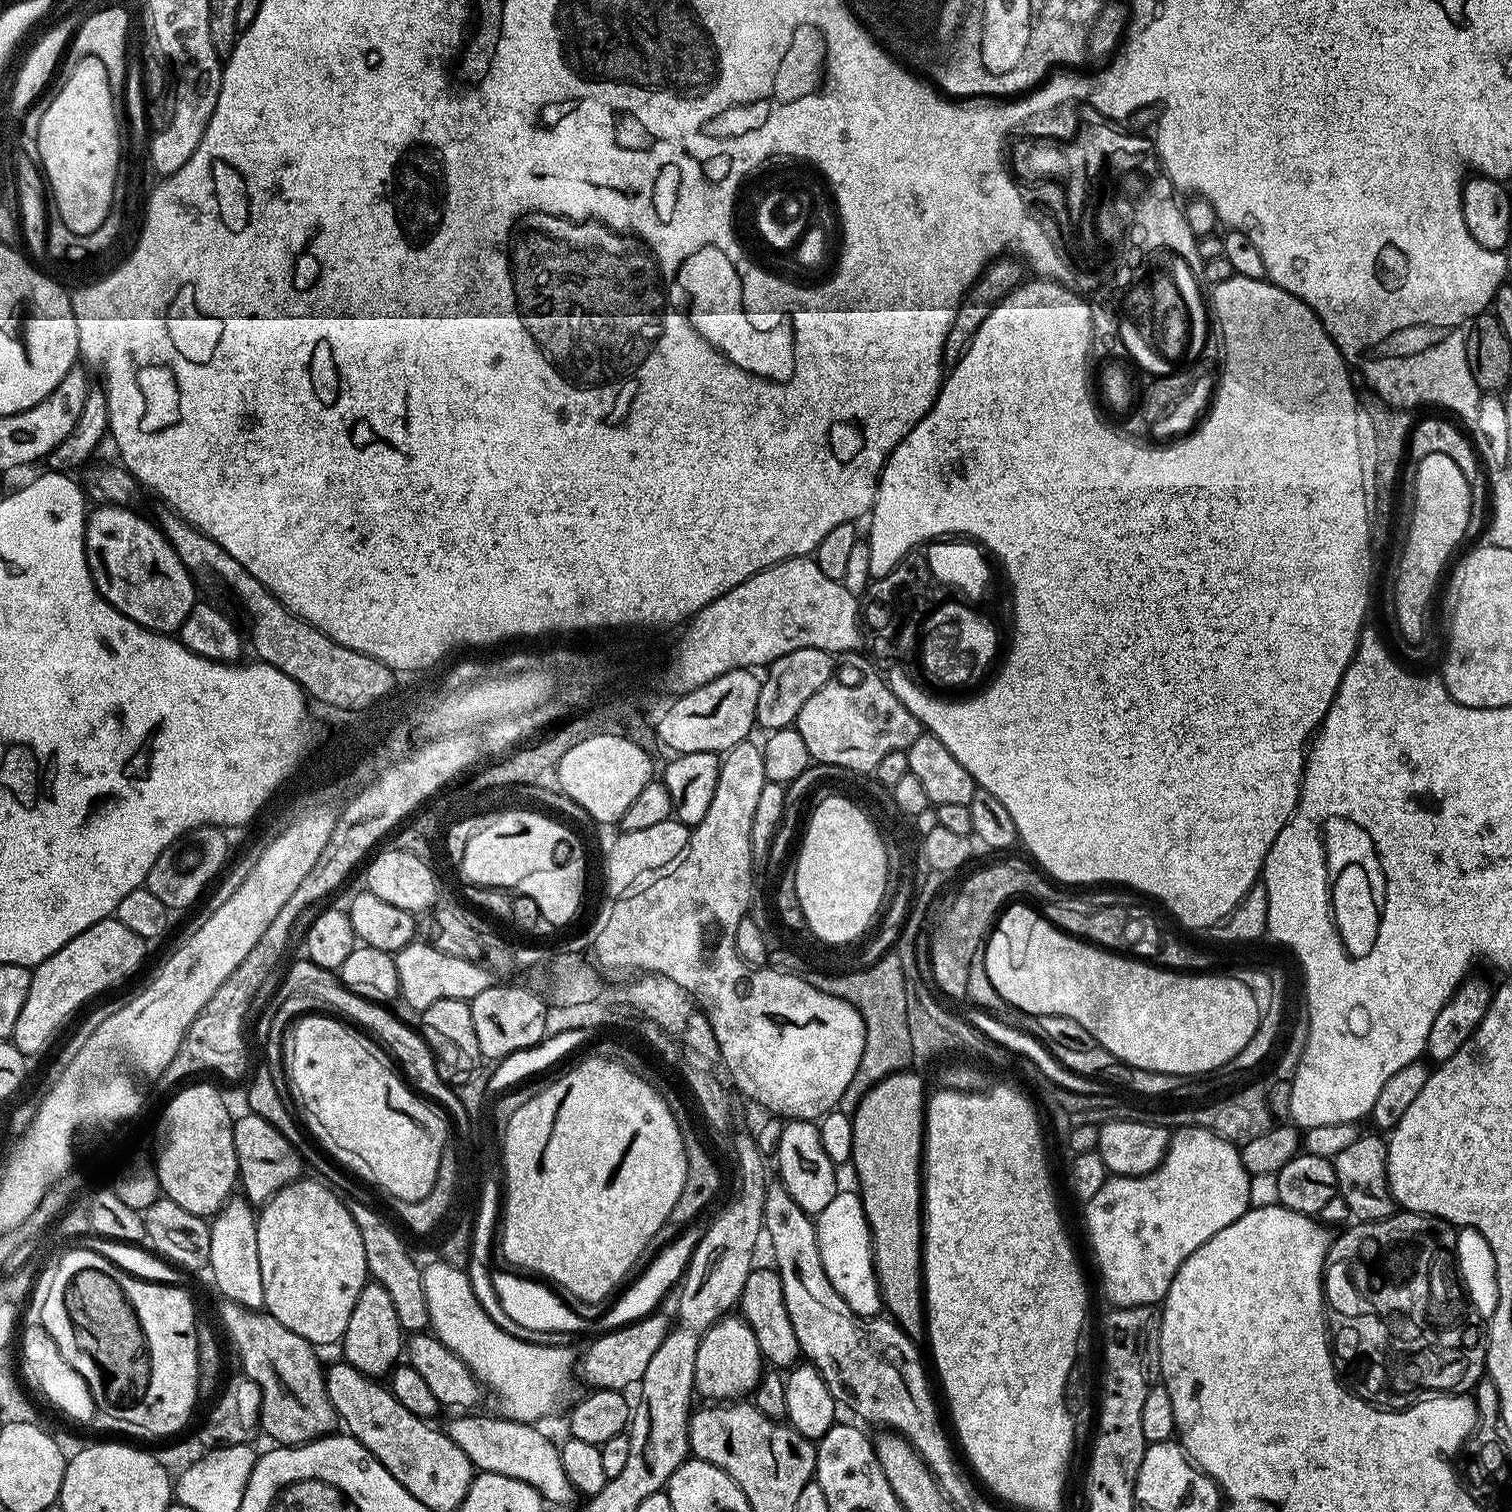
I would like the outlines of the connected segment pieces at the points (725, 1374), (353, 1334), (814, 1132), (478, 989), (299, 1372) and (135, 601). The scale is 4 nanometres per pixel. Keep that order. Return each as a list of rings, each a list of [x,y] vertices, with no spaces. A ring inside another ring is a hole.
[[[739,1315],[721,1316],[716,1323],[711,1324],[704,1332],[702,1342],[698,1346],[698,1358],[694,1358],[695,1391],[705,1396],[708,1402],[732,1402],[744,1398],[755,1389],[762,1375],[762,1353],[758,1346],[758,1338],[754,1338],[754,1330]]]
[[[375,1282],[364,1285],[362,1294],[358,1294],[354,1302],[350,1322],[344,1331],[342,1347],[344,1347],[343,1359],[350,1366],[362,1370],[362,1374],[367,1376],[384,1378],[397,1367],[406,1348],[406,1333],[398,1322],[398,1310],[394,1310],[390,1294],[386,1294],[386,1286]]]
[[[810,1120],[787,1121],[782,1130],[782,1142],[778,1146],[774,1163],[780,1167],[779,1183],[802,1206],[802,1210],[809,1214],[819,1214],[830,1206],[830,1202],[836,1197],[838,1185],[836,1185],[837,1165],[822,1150],[822,1138],[819,1127]]]
[[[431,942],[407,944],[400,952],[395,953],[395,957],[400,996],[415,1010],[429,1008],[434,1002],[442,1002],[446,998],[470,1002],[494,983],[493,973],[483,963],[475,964],[466,958],[454,958],[454,954],[442,954],[442,950],[435,948]]]
[[[221,1299],[220,1303],[220,1324],[219,1327],[222,1329],[224,1327],[224,1332],[226,1335],[232,1339],[232,1344],[236,1347],[236,1352],[240,1355],[240,1364],[242,1367],[243,1375],[249,1376],[253,1382],[257,1384],[260,1388],[260,1393],[262,1394],[262,1402],[260,1403],[260,1428],[262,1432],[265,1432],[270,1439],[276,1440],[277,1445],[280,1446],[295,1446],[297,1444],[308,1444],[312,1440],[318,1440],[321,1436],[327,1436],[329,1434],[335,1433],[338,1428],[338,1417],[334,1406],[330,1402],[330,1398],[326,1394],[326,1382],[324,1381],[324,1374],[326,1371],[325,1365],[322,1363],[320,1365],[320,1360],[316,1357],[317,1349],[313,1345],[308,1343],[306,1338],[302,1338],[298,1334],[294,1334],[294,1330],[286,1330],[286,1326],[282,1326],[282,1322],[278,1322],[274,1317],[268,1315],[267,1311],[264,1310],[253,1310],[251,1308],[244,1308],[238,1302],[233,1300]]]
[[[116,504],[96,506],[88,513],[88,525],[84,535],[84,545],[88,555],[88,565],[101,592],[123,614],[135,623],[152,632],[165,634],[179,633],[182,622],[198,602],[197,585],[194,583],[188,567],[178,558],[178,554],[168,545],[168,539],[155,523],[140,517],[139,511],[131,508],[119,508]]]

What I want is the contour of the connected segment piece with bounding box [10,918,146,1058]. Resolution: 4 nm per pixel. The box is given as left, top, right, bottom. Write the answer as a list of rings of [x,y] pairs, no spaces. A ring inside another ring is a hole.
[[[115,918],[99,920],[94,926],[82,930],[62,950],[50,954],[42,963],[31,969],[32,981],[30,982],[30,994],[26,994],[26,1002],[22,1002],[22,1010],[18,1014],[18,1022],[14,1022],[10,1042],[25,1058],[40,1056],[56,1040],[60,1027],[83,1006],[87,1000],[95,998],[99,992],[112,988],[123,976],[128,976],[144,960],[144,948],[146,942],[134,930],[126,930],[122,922]]]

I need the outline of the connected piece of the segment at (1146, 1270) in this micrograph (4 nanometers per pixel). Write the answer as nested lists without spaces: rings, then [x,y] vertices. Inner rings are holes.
[[[1194,1127],[1178,1128],[1171,1133],[1171,1140],[1164,1160],[1155,1171],[1148,1175],[1109,1175],[1102,1190],[1098,1190],[1098,1194],[1094,1194],[1094,1198],[1087,1200],[1086,1208],[1088,1208],[1088,1236],[1092,1239],[1092,1252],[1096,1255],[1096,1264],[1100,1267],[1101,1278],[1104,1279],[1104,1292],[1113,1300],[1113,1305],[1116,1308],[1142,1308],[1159,1305],[1170,1290],[1170,1282],[1174,1282],[1174,1278],[1186,1262],[1186,1258],[1190,1258],[1194,1254],[1194,1250],[1198,1250],[1198,1246],[1210,1242],[1210,1238],[1214,1238],[1214,1234],[1218,1234],[1218,1230],[1226,1230],[1226,1226],[1238,1222],[1238,1218],[1242,1218],[1242,1214],[1248,1211],[1251,1180],[1252,1177],[1249,1176],[1246,1166],[1242,1162],[1240,1148],[1237,1145],[1233,1144],[1231,1140],[1222,1138],[1217,1132],[1211,1132],[1209,1128]]]

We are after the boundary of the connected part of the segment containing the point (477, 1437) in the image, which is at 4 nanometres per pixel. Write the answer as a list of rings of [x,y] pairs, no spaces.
[[[456,1414],[446,1425],[448,1436],[470,1458],[473,1469],[490,1474],[506,1474],[506,1478],[518,1478],[526,1486],[534,1486],[538,1494],[549,1505],[568,1504],[578,1496],[576,1487],[566,1478],[562,1470],[559,1447],[551,1444],[535,1423],[523,1424],[520,1420],[509,1420],[503,1415],[472,1416],[476,1414]]]

